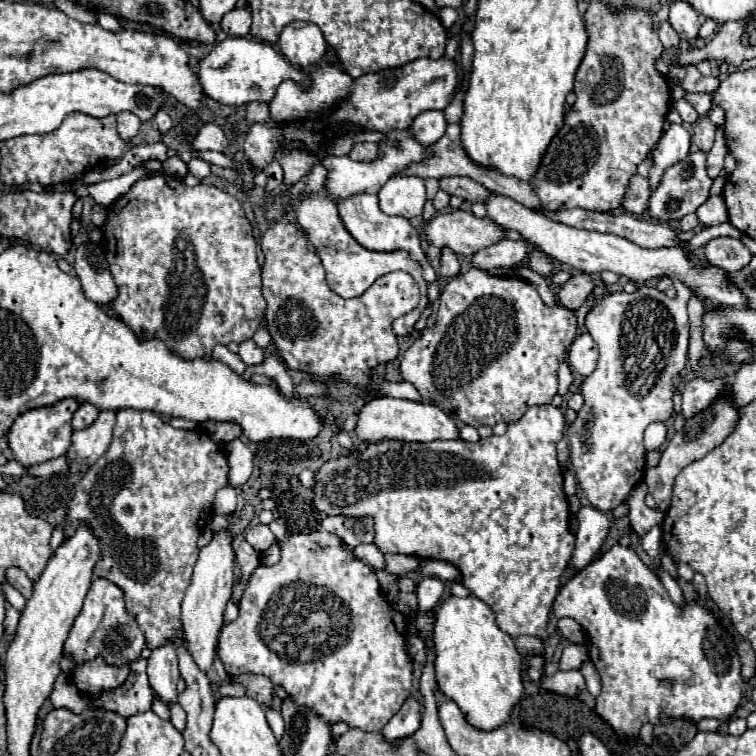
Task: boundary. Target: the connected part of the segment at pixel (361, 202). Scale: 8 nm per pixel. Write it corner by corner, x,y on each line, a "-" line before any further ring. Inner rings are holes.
354,194
350,198
338,200
338,214
344,222
344,228
352,234
352,238
362,244
368,250
378,250
378,252
392,252
392,250
406,250
414,260
418,260
424,266
424,280
432,284
436,280
436,272
426,260
422,248
420,248
420,230
416,230
406,218
400,216
388,216
380,210
378,206
378,196
376,194

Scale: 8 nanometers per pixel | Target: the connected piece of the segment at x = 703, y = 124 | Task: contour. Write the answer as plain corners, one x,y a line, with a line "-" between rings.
702,116
696,124
694,124
694,134
692,134
692,144
702,150
702,152
710,152
712,144
714,144
714,124
708,120
708,116

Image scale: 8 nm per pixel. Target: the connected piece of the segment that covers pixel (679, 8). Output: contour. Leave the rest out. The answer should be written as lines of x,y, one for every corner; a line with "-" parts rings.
674,2
674,4
670,6
668,22
670,22
672,28
678,32
680,40
692,42
692,40
698,38
700,18
698,18
696,10
694,10
688,2

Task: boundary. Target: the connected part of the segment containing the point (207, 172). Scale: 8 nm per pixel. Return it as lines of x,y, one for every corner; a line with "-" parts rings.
192,158
192,160
188,162
188,172
192,172
192,174
198,176
198,178
212,176
212,168
210,168
210,164
204,162
204,160
200,160
200,158

